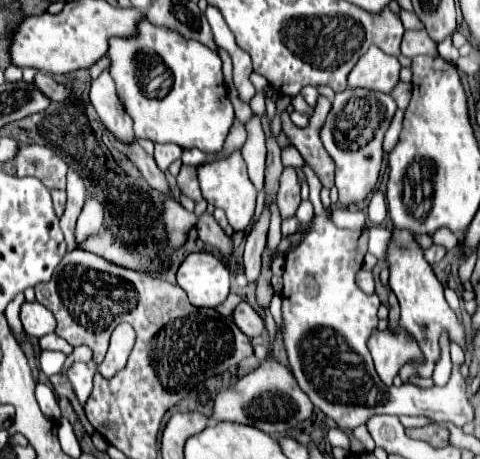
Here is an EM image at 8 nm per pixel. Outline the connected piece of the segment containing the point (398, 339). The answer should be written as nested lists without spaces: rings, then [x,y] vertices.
[[[396,326],[396,330],[374,328],[368,338],[368,350],[372,352],[376,372],[384,384],[392,384],[404,364],[424,360],[420,346],[402,326]]]

